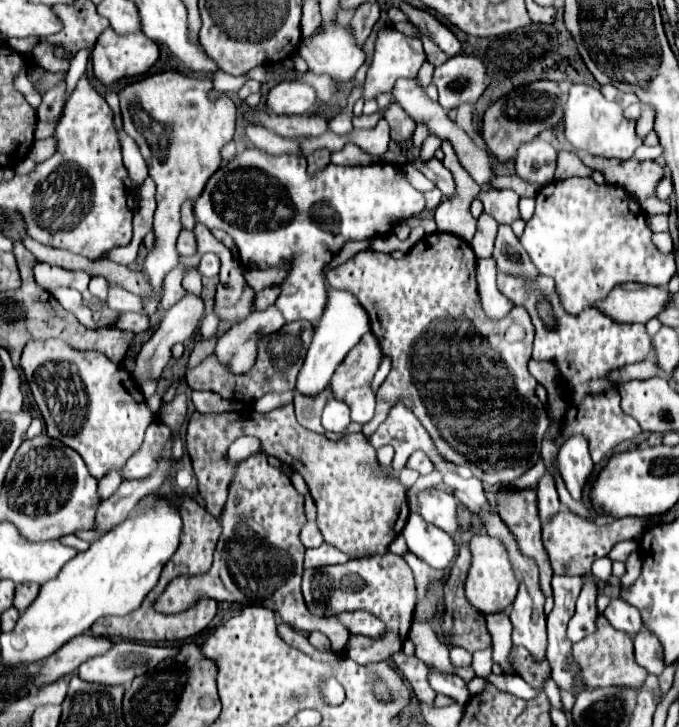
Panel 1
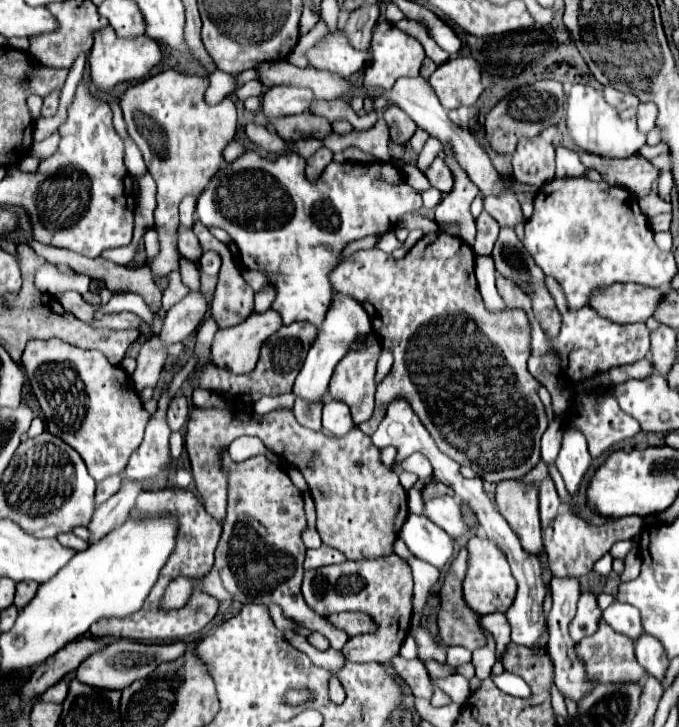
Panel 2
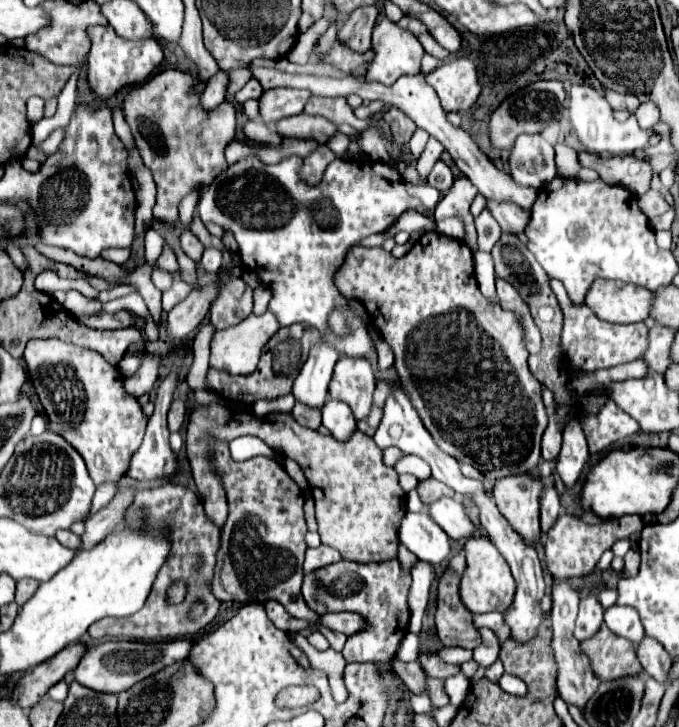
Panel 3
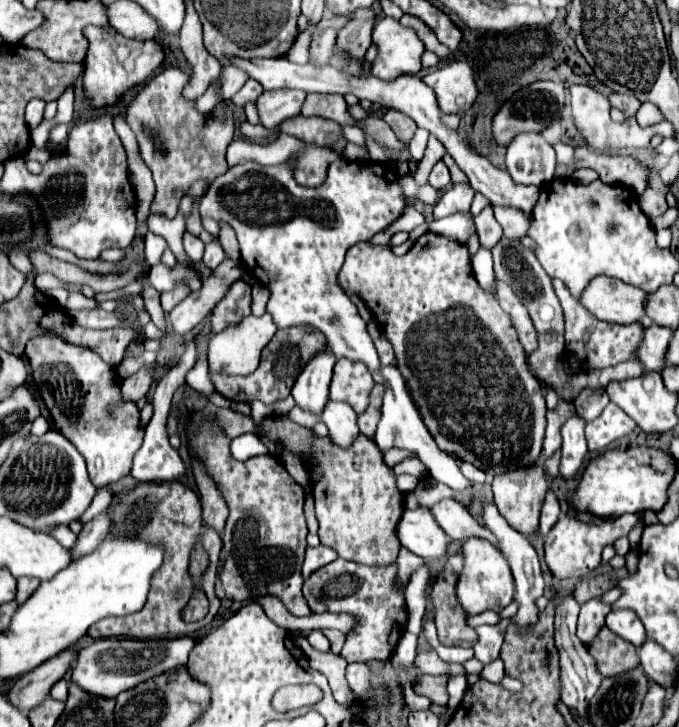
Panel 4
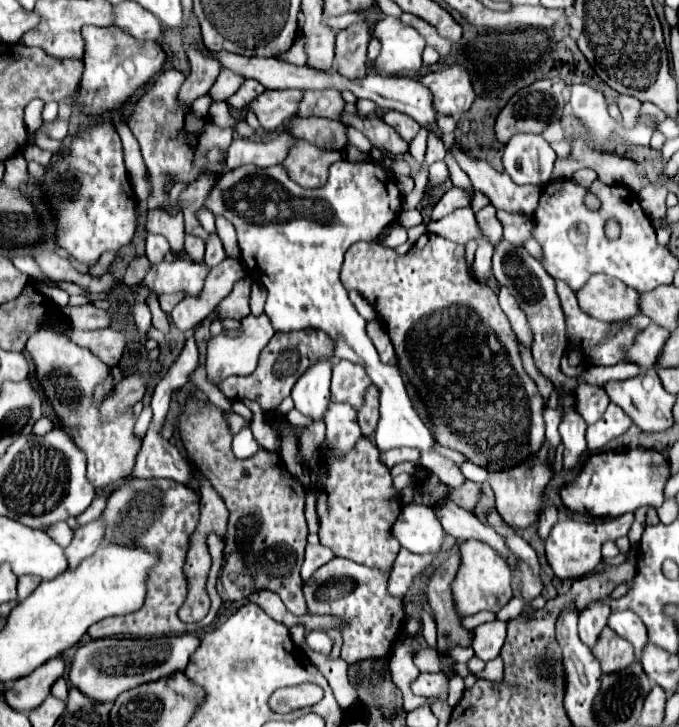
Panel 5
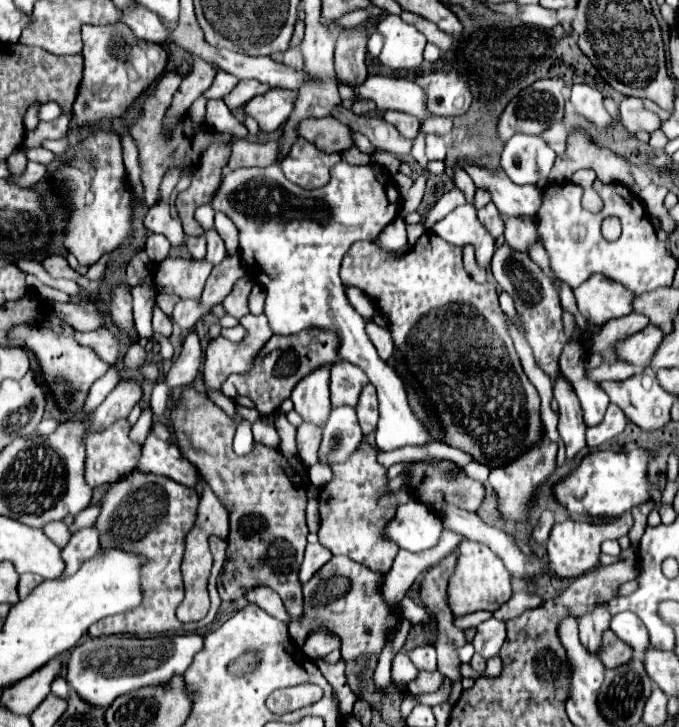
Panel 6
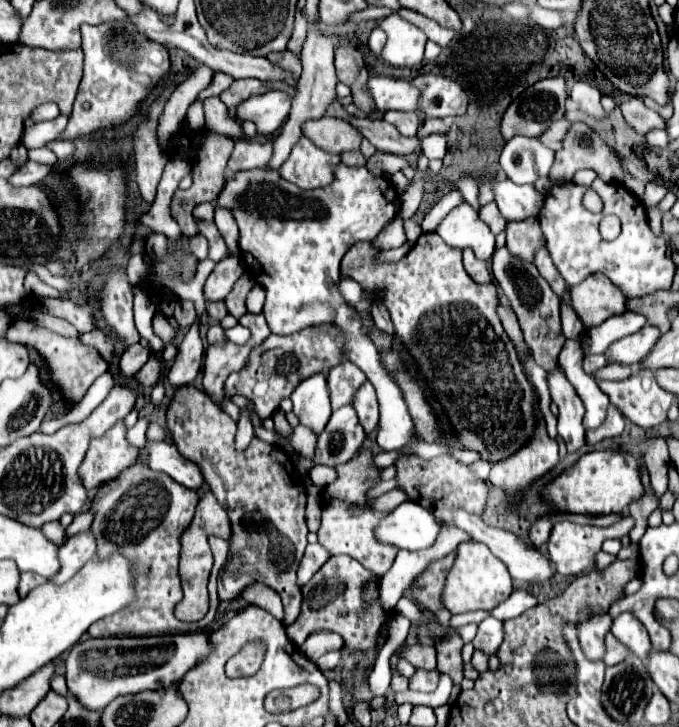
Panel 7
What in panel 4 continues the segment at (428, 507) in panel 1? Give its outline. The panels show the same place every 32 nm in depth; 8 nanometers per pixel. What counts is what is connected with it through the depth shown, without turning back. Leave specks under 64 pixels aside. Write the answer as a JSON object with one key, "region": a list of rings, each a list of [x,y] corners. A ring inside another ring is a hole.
{"region":[[[444,498],[442,502],[438,502],[436,506],[432,506],[432,514],[436,518],[436,522],[442,526],[442,530],[452,538],[452,540],[468,540],[468,538],[482,538],[488,540],[490,544],[496,544],[496,536],[492,536],[492,532],[488,532],[488,528],[484,528],[484,524],[480,524],[464,506],[460,506],[454,498]]]}

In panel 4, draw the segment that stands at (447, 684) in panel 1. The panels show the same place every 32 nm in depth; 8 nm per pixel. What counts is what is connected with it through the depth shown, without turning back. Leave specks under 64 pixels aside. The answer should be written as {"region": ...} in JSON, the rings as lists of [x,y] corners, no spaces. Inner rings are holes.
{"region":[[[450,676],[450,680],[448,680],[448,694],[450,694],[448,706],[450,708],[456,708],[456,704],[464,698],[466,688],[468,688],[466,676]]]}

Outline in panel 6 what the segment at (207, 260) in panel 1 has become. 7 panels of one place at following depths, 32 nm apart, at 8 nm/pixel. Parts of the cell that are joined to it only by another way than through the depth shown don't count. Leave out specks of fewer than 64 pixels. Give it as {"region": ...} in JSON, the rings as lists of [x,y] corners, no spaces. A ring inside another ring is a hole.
{"region":[[[214,228],[206,230],[204,236],[206,236],[206,240],[208,240],[206,260],[212,262],[212,264],[220,264],[220,262],[228,256],[228,252],[226,252],[226,248],[224,248],[224,240],[218,236],[218,232],[216,232]]]}

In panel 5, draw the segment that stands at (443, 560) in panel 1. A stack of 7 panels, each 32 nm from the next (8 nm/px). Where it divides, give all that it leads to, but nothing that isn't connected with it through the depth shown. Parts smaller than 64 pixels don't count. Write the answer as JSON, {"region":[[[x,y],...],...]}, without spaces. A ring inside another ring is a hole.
{"region":[[[410,502],[400,508],[396,524],[392,524],[392,536],[410,552],[438,552],[444,540],[444,528],[430,506]]]}

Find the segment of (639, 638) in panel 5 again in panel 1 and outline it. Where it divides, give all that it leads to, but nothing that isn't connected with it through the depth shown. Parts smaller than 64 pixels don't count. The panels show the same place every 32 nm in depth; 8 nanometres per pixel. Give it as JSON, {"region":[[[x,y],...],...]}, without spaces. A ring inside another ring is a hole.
{"region":[[[612,598],[610,606],[602,612],[602,616],[620,632],[626,632],[630,636],[636,636],[636,632],[640,632],[642,628],[642,620],[640,620],[640,612],[636,612],[636,608],[632,608],[628,602],[620,600],[620,598]]]}

